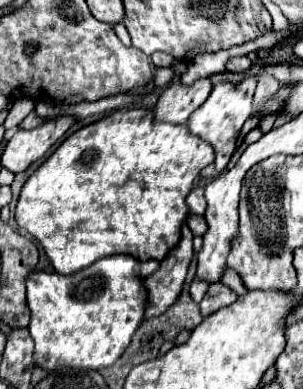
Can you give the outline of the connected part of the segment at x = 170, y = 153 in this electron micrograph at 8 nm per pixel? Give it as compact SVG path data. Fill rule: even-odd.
M138 107L138 109L122 109L122 111L114 111L112 115L78 129L76 133L72 133L32 175L30 179L24 183L22 191L20 191L20 199L16 205L16 223L18 227L26 229L34 239L38 239L38 243L44 247L52 267L56 273L62 275L72 275L80 269L90 267L94 261L108 257L108 255L116 255L116 253L128 253L134 255L140 261L148 261L148 259L158 259L162 261L166 257L166 253L178 243L180 239L180 225L186 219L188 213L188 205L186 205L186 195L192 191L194 181L198 179L200 169L204 169L206 165L210 165L214 161L214 149L200 139L198 135L192 135L190 129L186 125L172 125L172 123L156 123L154 121L154 113L150 109Z

